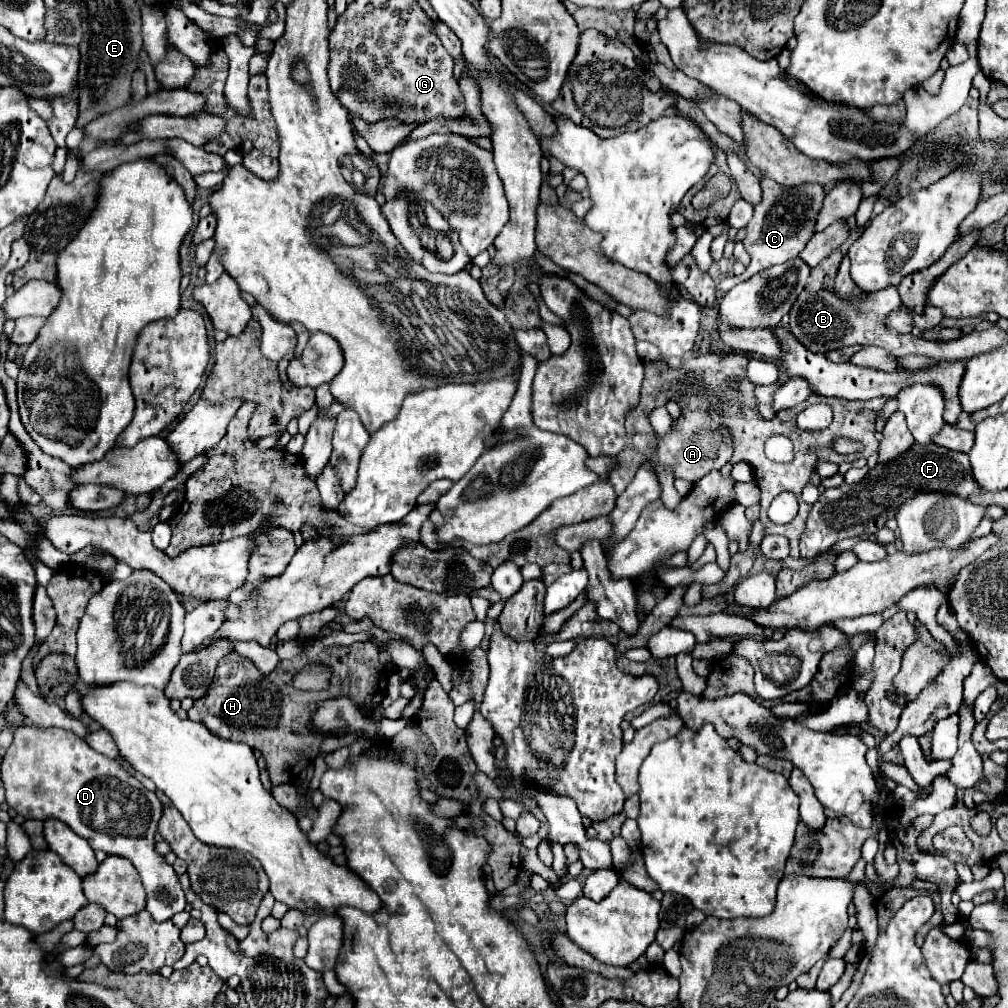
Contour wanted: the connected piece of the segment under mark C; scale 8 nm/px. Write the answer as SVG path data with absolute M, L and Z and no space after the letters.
M762 179L762 201L754 207L754 217L746 227L746 239L742 241L748 255L750 265L740 277L726 277L718 281L718 291L726 293L732 285L750 279L762 269L786 263L794 259L808 239L814 235L814 221L824 201L824 189L820 185L802 185L802 187L784 187L772 179Z

